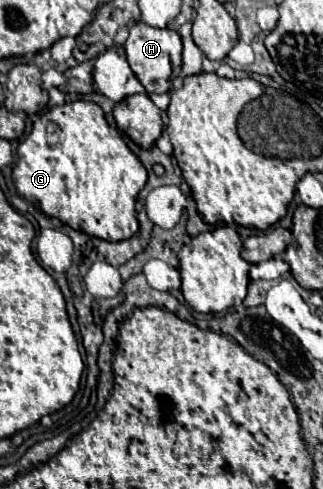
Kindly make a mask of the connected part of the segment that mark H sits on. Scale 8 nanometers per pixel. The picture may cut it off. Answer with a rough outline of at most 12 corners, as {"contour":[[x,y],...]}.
{"contour":[[135,23],[127,61],[145,91],[165,93],[179,73],[177,31]]}

